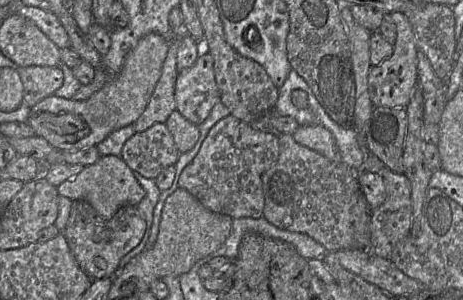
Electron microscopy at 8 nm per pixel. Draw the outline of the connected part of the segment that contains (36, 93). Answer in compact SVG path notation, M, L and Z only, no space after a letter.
M61 66L17 67L23 84L21 105L32 108L42 99L52 96L64 83Z

